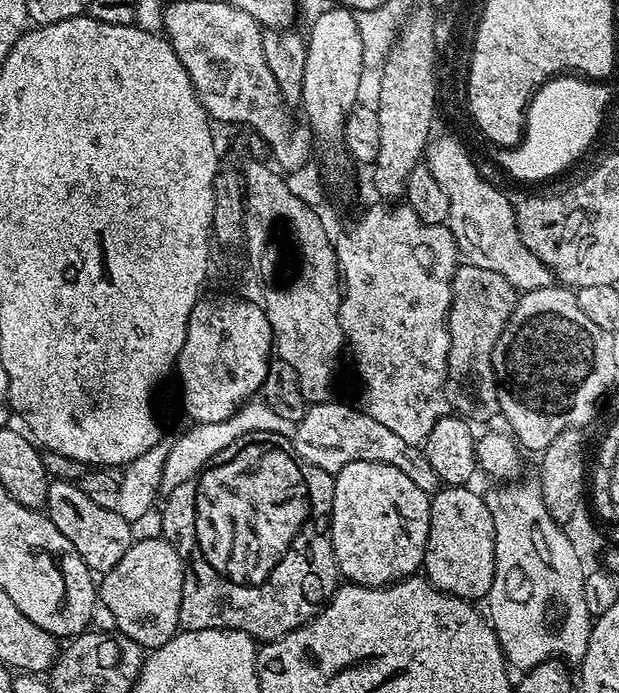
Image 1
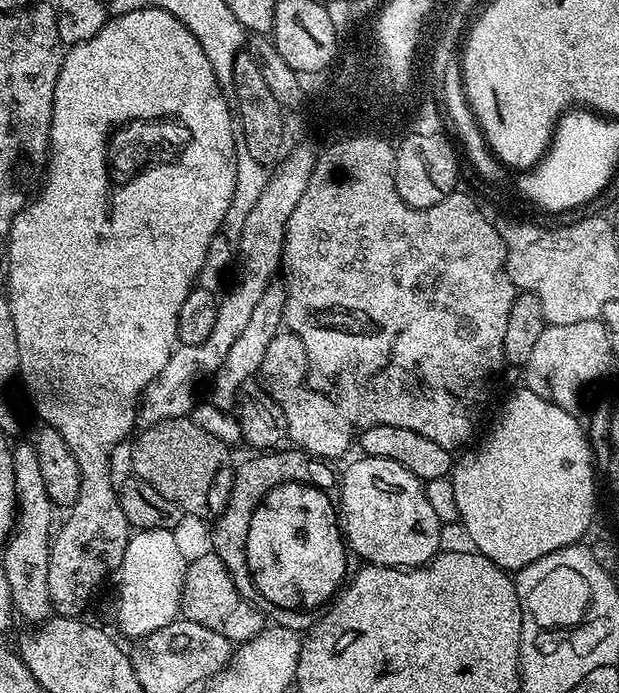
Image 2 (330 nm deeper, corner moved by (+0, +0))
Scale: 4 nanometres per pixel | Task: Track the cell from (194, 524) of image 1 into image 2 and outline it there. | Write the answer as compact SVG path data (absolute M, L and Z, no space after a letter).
M272 450L267 454L253 455L256 456L253 460L248 460L241 468L239 465L235 469L228 505L225 506L212 528L212 551L218 554L218 558L222 558L230 578L234 578L234 584L238 586L242 596L249 600L265 618L271 621L273 625L304 634L316 625L318 617L313 612L306 614L306 616L298 616L292 610L280 608L278 602L274 602L272 598L266 598L266 594L258 588L258 582L256 582L254 572L252 572L252 522L254 522L256 514L264 506L268 506L266 504L268 486L274 486L274 484L282 482L284 478L286 480L288 478L300 478L300 480L308 480L314 484L316 482L330 484L330 482L338 482L338 476L335 471L328 469L331 467L325 461L315 456L309 456L306 452L299 450L280 451L284 450Z

